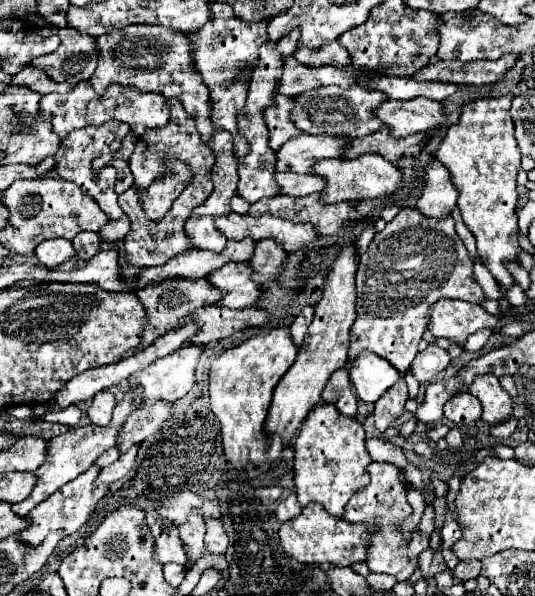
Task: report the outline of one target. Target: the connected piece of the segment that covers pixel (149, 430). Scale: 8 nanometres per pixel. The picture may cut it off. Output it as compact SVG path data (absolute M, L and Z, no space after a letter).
M156 401L154 405L144 405L130 413L126 419L120 437L118 437L118 447L120 451L128 451L132 445L138 445L140 441L160 433L164 421L170 417L170 409L174 403L170 401Z

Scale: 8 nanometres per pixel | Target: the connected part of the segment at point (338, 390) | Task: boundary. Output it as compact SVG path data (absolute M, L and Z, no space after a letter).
M338 369L332 373L328 379L324 391L322 391L322 401L334 405L342 415L354 417L356 415L356 397L350 387L350 377L346 369Z

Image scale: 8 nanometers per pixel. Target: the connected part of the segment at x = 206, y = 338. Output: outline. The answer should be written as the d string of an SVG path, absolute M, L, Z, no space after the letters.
M208 305L198 309L192 315L192 321L200 325L198 333L190 339L196 345L212 343L218 339L230 337L234 331L262 325L268 321L268 311L258 307L244 307L244 309L228 309L220 305Z

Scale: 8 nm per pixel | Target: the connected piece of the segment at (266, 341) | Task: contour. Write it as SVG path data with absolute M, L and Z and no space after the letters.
M284 329L250 337L212 361L208 375L212 413L220 421L224 455L234 469L244 469L248 463L256 467L274 465L280 459L282 445L274 445L274 435L264 431L264 421L272 401L272 391L294 361L296 345Z

